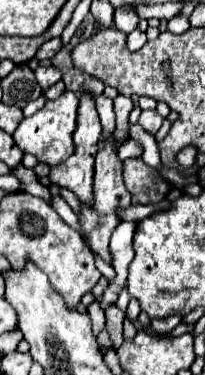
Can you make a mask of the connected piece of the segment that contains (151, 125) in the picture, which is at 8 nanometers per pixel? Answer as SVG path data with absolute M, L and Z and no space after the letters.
M144 110L142 116L140 116L140 120L138 120L138 124L140 124L148 134L156 134L156 132L160 130L162 122L164 122L164 118L162 118L156 110Z

